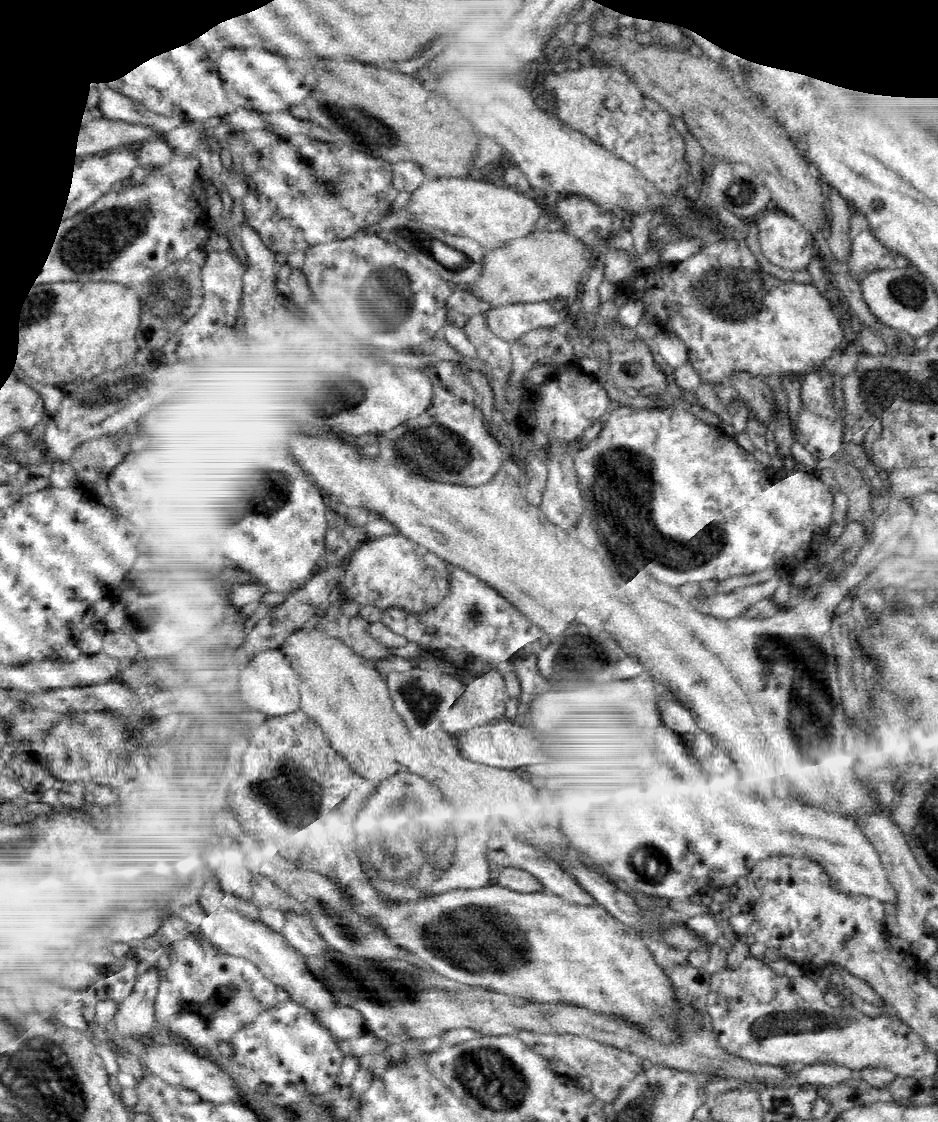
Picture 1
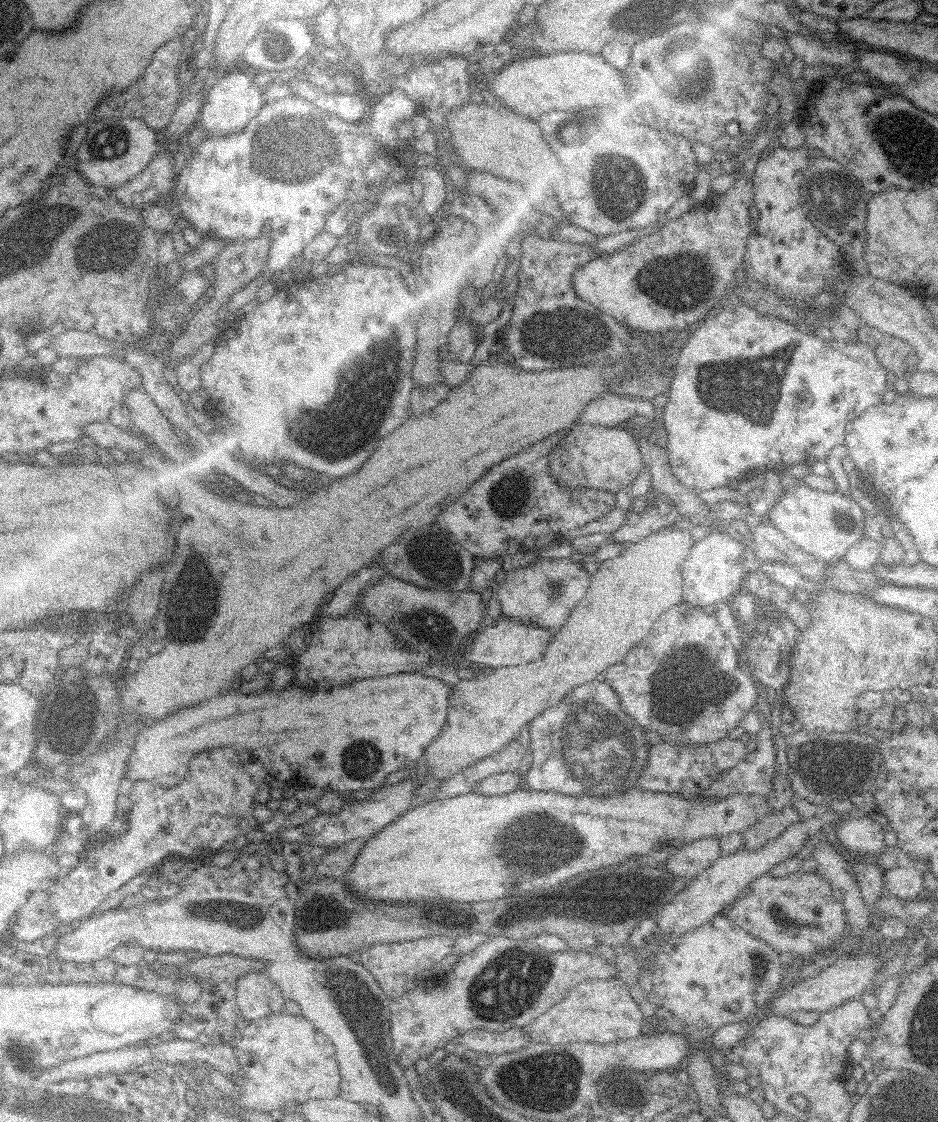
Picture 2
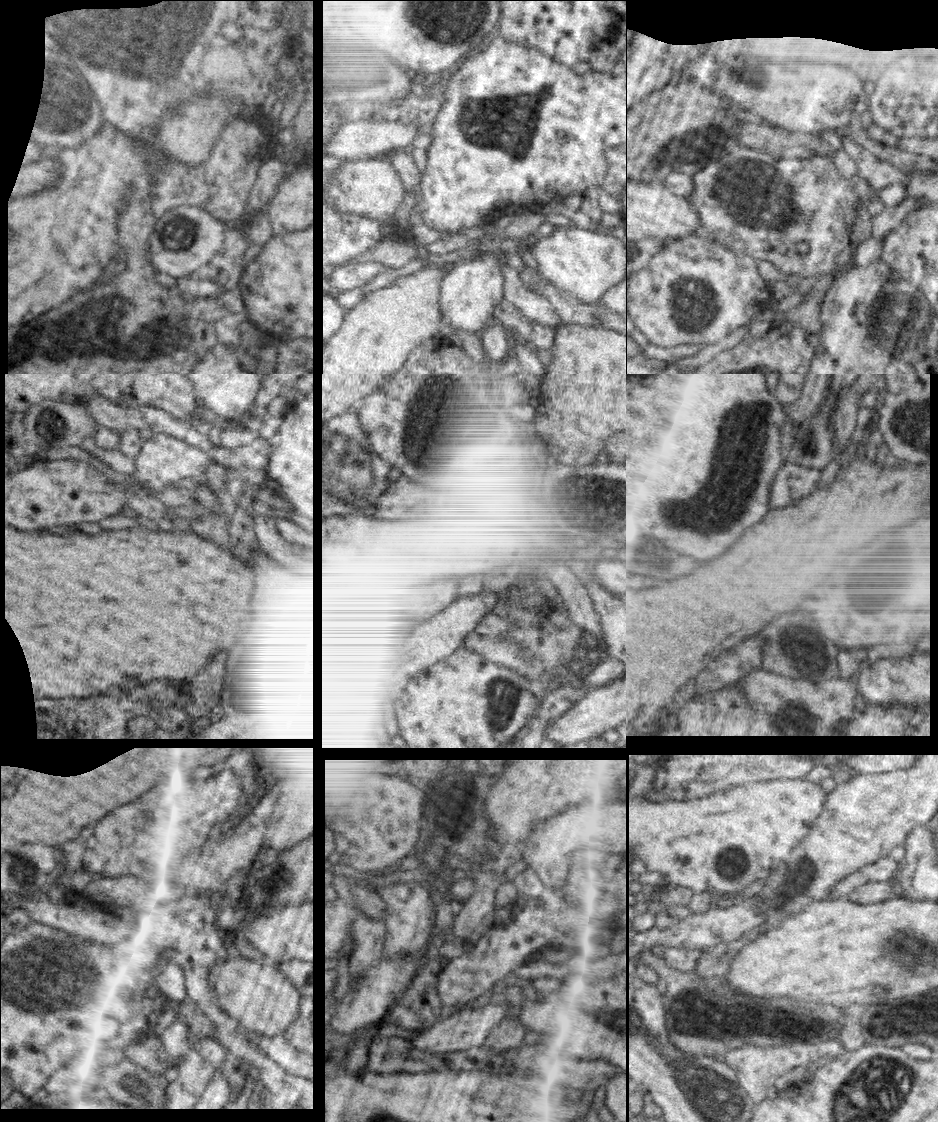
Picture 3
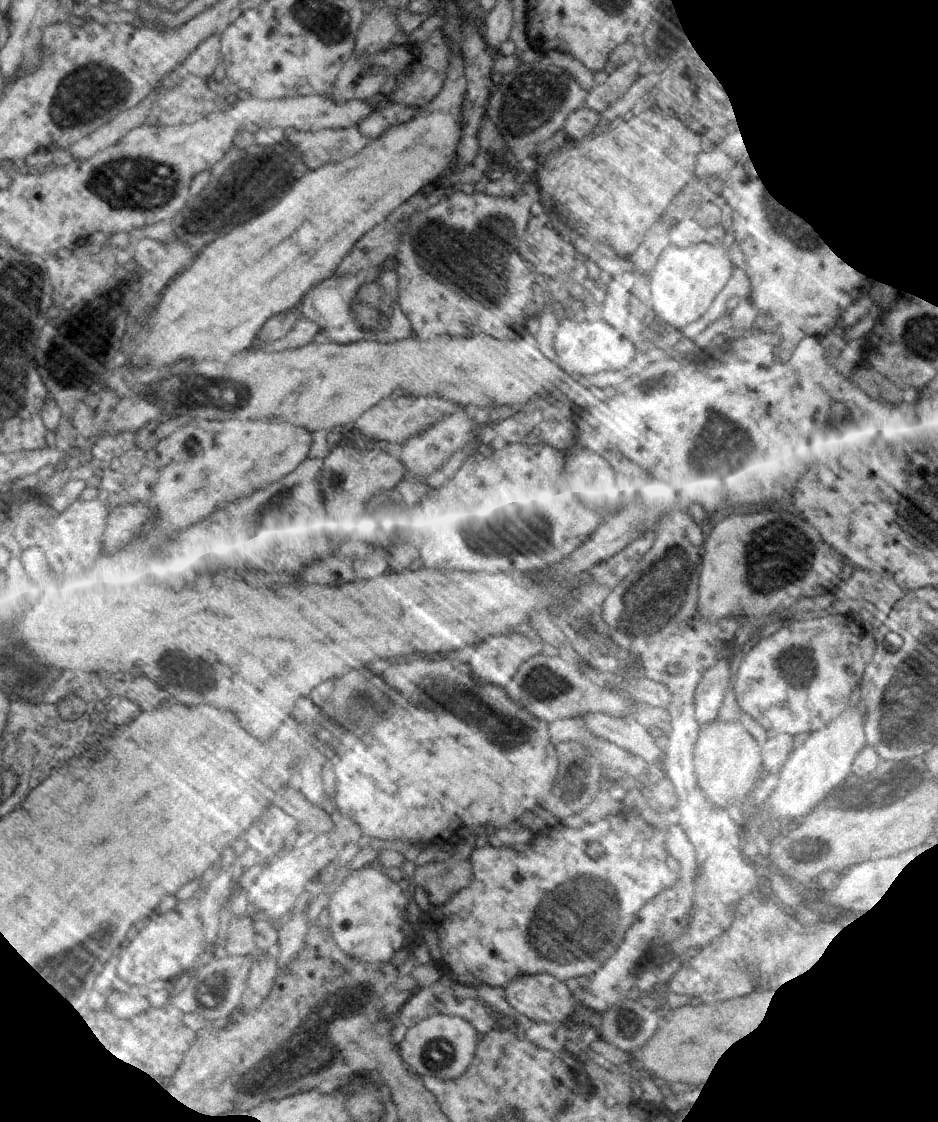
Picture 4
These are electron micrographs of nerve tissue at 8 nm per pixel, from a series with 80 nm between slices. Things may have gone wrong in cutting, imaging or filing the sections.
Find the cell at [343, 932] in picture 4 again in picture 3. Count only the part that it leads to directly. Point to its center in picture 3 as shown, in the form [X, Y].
[225, 386]

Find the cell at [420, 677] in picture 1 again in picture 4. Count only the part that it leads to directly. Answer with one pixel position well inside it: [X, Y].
[421, 455]

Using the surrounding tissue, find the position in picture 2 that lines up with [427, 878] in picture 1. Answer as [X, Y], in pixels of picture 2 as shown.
[583, 786]

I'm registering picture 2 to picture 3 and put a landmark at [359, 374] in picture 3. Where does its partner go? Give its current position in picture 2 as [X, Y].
[607, 645]

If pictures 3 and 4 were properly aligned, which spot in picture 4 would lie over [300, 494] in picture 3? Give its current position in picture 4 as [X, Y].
[346, 778]

